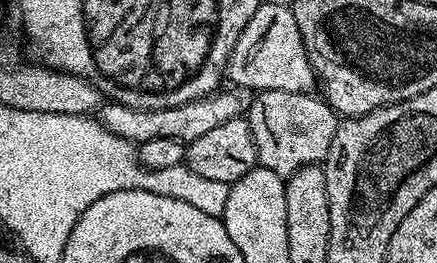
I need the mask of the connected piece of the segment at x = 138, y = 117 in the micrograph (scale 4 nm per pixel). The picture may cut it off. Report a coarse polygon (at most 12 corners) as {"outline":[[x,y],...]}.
{"outline":[[234,85],[173,109],[107,101],[97,118],[133,145],[186,145],[246,116],[252,92]]}

